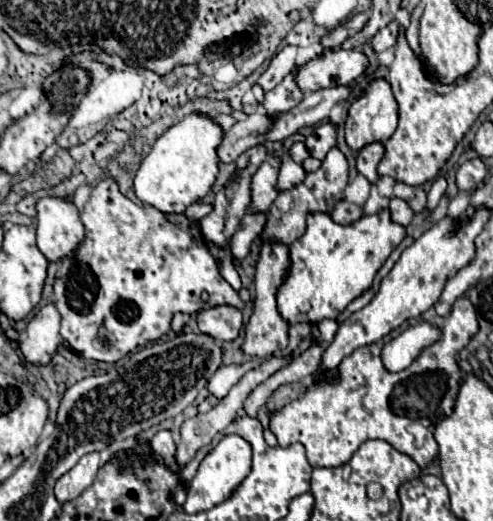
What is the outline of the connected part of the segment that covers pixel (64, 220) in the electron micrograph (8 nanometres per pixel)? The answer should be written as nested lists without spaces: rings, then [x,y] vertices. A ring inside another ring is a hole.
[[[43,197],[37,203],[37,247],[47,261],[69,257],[83,241],[85,227],[71,201]]]

